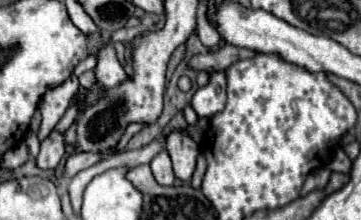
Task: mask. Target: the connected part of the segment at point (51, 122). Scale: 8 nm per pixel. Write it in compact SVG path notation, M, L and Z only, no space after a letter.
M70 76L70 80L66 80L66 84L60 84L58 88L54 88L54 92L46 92L46 96L42 98L40 104L40 112L42 112L42 126L38 132L38 138L44 140L50 130L60 122L60 118L64 116L64 112L68 110L72 98L76 96L80 88L78 76Z

